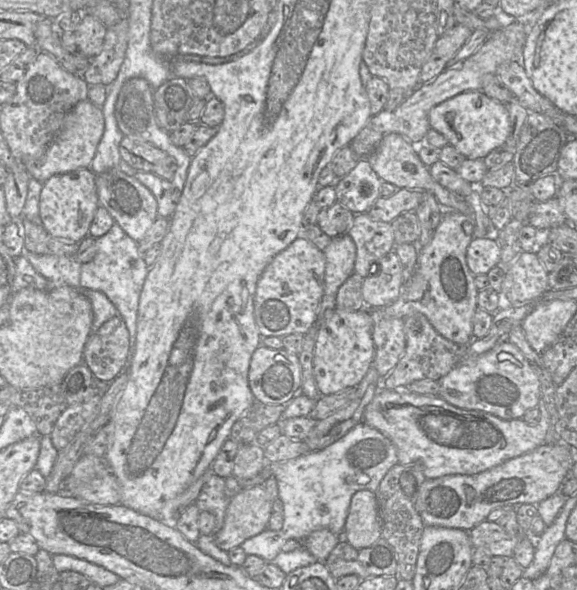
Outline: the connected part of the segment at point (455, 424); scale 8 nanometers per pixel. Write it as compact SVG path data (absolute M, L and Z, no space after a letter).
M384 389L378 391L367 405L363 422L380 431L394 444L399 464L420 463L426 479L436 479L446 475L478 474L544 445L551 419L542 398L537 408L541 420L537 426L530 426L522 418L504 420L483 411L461 409L439 396L419 395L406 389Z

